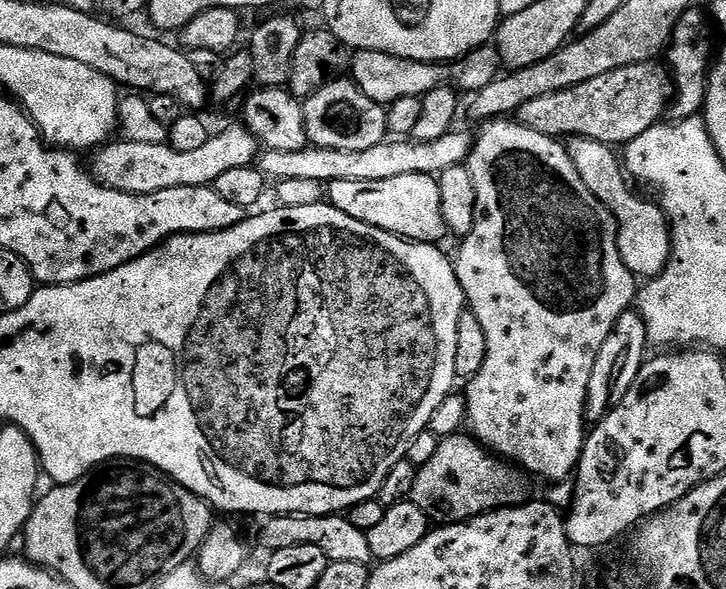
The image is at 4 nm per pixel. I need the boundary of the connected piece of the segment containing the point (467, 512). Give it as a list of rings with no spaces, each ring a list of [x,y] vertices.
[[[464,435],[443,437],[437,443],[434,455],[425,464],[419,465],[414,485],[415,504],[428,513],[429,517],[444,516],[448,512],[449,521],[460,522],[467,517],[478,516],[485,510],[507,505],[509,501],[513,505],[525,503],[529,499],[528,484],[523,480],[525,477],[512,476],[513,469],[503,459],[497,458],[491,451],[486,450],[485,445],[477,442],[471,435],[468,435],[469,437]]]

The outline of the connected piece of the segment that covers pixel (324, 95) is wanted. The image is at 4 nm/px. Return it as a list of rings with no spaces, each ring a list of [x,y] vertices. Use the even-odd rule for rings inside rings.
[[[351,78],[329,79],[313,96],[303,101],[304,125],[309,141],[315,147],[330,150],[370,150],[370,146],[385,143],[388,132],[388,112],[385,105],[374,102],[362,94],[362,90]]]

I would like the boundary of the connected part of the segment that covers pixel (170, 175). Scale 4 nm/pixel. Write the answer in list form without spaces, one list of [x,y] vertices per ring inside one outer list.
[[[243,126],[228,128],[225,132],[209,135],[206,146],[198,150],[175,152],[172,145],[165,142],[132,142],[123,138],[108,142],[95,153],[90,172],[97,184],[114,191],[129,192],[131,195],[148,195],[156,191],[170,190],[172,187],[202,187],[215,185],[216,179],[226,170],[238,170],[255,165],[258,139],[251,130]]]

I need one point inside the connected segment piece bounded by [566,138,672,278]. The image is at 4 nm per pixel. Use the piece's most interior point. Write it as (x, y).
(643, 237)

